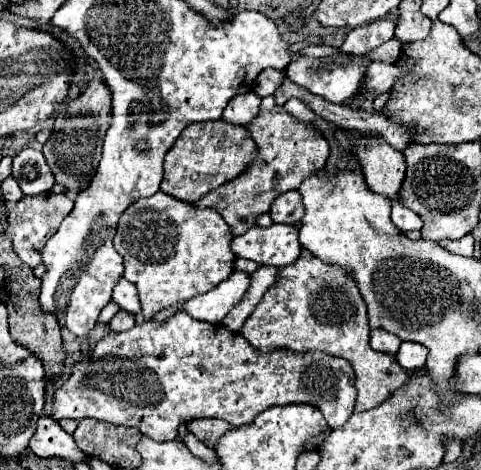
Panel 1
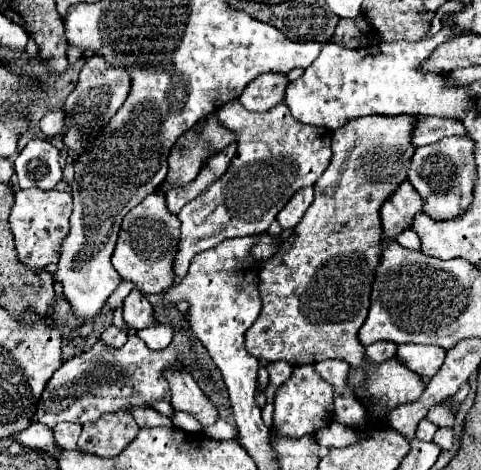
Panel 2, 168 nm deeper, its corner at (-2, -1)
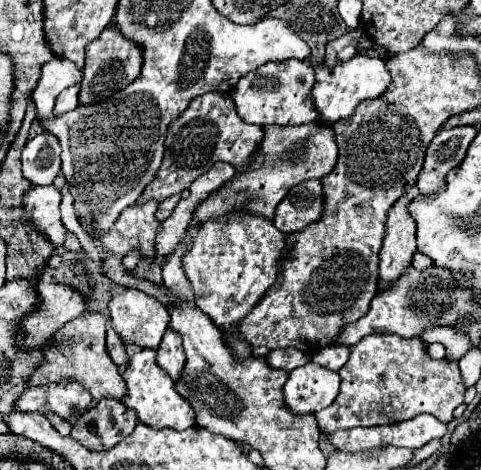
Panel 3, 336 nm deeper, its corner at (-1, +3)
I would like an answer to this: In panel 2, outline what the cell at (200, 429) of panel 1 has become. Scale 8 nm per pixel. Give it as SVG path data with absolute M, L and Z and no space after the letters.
M166 370L166 378L170 382L172 408L194 414L202 426L210 426L218 420L216 406L190 374L182 374L182 370Z

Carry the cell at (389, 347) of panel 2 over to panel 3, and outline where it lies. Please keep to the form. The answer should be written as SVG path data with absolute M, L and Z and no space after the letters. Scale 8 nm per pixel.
M391 334L365 336L351 348L347 364L339 370L341 392L333 406L315 414L321 432L335 432L353 426L395 424L429 412L443 422L451 422L453 410L463 404L463 380L453 362L433 362L425 354L419 338L397 338Z

